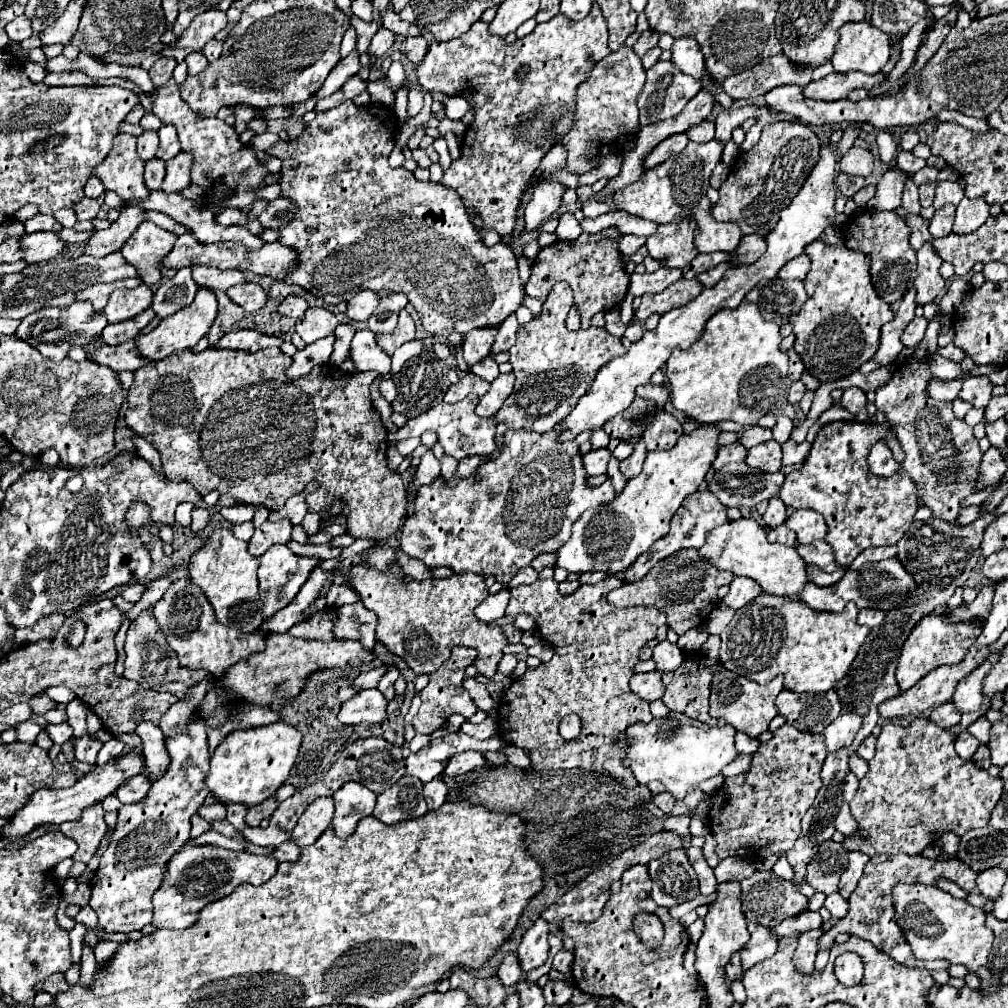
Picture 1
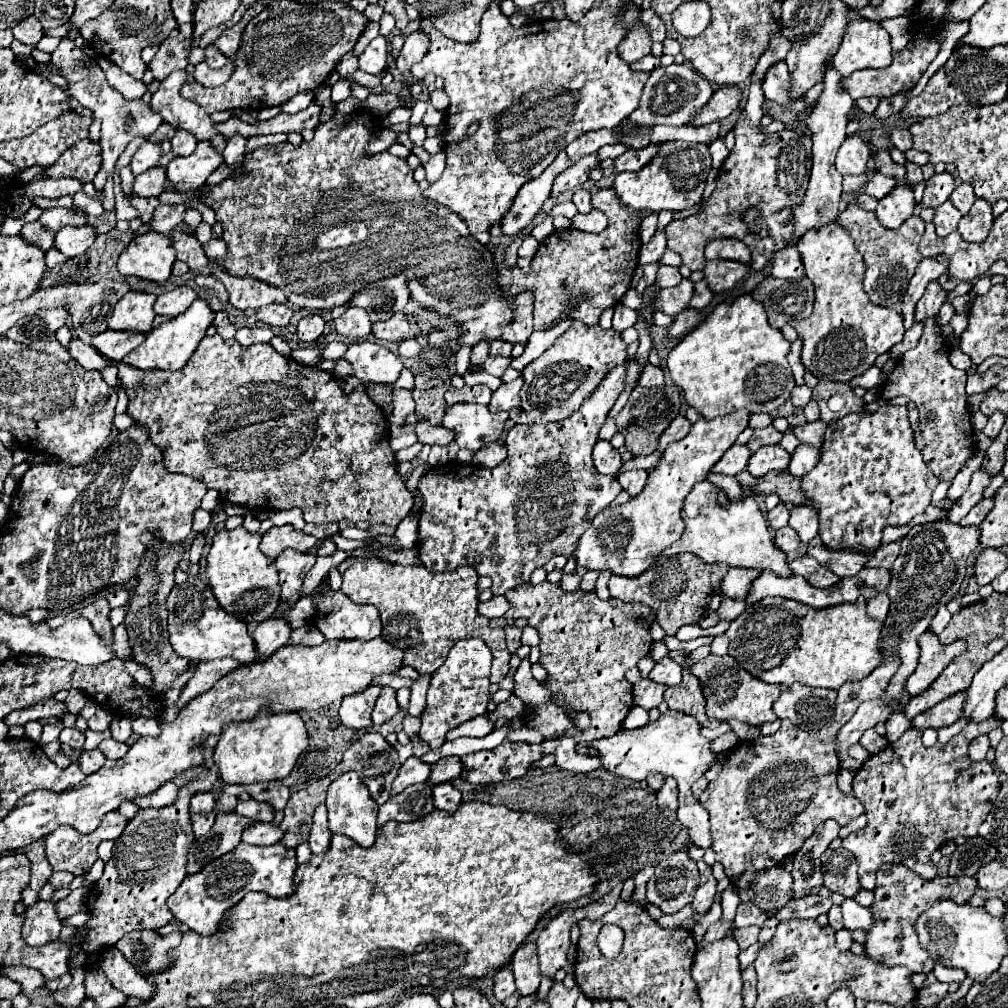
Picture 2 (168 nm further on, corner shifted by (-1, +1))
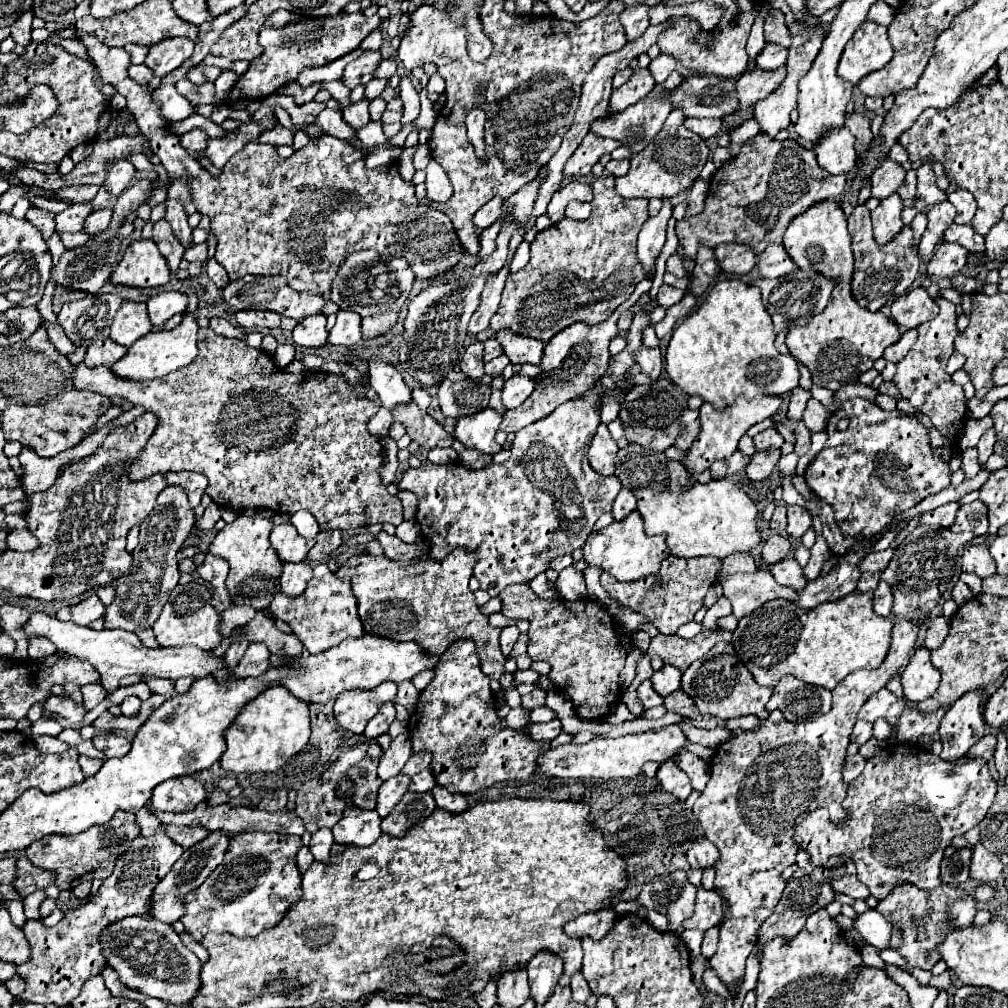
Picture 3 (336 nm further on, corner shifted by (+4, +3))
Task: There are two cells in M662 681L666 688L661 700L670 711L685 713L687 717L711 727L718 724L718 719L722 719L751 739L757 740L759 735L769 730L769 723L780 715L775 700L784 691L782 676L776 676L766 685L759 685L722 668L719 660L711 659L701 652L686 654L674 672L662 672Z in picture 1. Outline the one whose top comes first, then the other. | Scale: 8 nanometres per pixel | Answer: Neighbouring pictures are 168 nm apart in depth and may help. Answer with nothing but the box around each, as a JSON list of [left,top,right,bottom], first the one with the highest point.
[[661,652,721,727],[709,667,784,740]]

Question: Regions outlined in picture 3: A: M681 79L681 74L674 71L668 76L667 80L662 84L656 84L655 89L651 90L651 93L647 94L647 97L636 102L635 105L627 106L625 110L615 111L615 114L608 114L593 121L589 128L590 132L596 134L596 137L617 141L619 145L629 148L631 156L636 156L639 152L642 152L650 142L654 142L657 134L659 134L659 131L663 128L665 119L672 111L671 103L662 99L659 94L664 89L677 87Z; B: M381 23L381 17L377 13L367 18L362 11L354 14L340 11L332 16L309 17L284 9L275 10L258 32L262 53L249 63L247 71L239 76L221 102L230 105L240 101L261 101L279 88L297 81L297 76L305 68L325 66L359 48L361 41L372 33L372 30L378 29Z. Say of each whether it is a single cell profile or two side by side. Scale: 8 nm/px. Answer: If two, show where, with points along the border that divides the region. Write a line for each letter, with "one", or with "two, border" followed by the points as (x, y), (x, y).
A: one
B: one

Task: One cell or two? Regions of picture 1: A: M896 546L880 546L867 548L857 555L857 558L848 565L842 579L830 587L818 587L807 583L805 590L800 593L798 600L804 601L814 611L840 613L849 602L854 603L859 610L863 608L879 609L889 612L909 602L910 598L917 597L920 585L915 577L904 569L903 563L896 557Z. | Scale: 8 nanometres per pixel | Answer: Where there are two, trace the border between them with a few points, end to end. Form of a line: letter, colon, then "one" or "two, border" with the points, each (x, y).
A: two, border (895, 556), (865, 561), (856, 569), (848, 568)

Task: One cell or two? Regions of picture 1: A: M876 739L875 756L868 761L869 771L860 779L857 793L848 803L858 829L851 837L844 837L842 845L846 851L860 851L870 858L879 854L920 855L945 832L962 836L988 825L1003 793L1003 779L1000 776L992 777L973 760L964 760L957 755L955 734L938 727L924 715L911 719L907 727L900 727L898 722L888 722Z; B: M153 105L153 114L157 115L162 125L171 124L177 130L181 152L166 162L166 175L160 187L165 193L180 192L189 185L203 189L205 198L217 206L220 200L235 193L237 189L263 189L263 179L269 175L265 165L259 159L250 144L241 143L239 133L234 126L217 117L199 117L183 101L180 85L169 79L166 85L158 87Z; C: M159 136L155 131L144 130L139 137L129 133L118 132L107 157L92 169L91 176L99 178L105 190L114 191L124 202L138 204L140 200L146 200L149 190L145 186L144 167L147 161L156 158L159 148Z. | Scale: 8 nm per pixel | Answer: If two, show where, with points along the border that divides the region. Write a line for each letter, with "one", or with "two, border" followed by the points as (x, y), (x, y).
A: one
B: two, border (181, 151), (188, 152), (192, 156), (189, 174), (190, 184)
C: two, border (136, 138), (135, 150), (146, 161)

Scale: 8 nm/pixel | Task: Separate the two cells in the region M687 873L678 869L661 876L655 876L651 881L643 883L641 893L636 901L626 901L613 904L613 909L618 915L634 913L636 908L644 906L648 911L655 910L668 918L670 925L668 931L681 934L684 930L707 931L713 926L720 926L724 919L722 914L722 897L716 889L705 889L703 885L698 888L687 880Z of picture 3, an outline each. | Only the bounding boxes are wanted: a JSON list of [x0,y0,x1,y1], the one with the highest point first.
[[613,869,698,934],[683,885,724,931]]

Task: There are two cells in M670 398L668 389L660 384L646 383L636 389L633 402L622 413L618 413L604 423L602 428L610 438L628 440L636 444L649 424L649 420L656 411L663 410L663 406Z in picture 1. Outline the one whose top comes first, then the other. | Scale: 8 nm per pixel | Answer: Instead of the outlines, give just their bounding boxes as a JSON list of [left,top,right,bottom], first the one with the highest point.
[[636,382,670,410],[603,396,658,444]]

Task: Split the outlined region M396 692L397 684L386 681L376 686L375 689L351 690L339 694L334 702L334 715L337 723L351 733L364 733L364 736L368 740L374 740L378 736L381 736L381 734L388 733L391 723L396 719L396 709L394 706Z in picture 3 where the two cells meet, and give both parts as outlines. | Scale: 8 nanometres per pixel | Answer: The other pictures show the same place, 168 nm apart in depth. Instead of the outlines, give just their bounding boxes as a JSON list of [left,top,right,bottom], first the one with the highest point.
[[334,681,397,733],[364,702,396,740]]

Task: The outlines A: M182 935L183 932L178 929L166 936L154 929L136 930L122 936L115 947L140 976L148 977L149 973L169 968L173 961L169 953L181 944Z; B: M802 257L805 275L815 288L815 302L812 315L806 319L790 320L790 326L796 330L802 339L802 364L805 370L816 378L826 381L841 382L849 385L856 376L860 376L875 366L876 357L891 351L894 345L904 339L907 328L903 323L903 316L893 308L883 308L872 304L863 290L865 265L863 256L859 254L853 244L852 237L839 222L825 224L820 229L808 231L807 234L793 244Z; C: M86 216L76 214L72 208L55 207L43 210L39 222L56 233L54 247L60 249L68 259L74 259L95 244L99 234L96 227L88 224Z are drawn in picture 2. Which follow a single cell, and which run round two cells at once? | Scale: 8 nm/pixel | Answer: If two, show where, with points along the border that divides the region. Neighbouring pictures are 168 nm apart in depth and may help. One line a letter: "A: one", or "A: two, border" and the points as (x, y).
A: one
B: one
C: two, border (87, 224), (66, 225), (56, 233)

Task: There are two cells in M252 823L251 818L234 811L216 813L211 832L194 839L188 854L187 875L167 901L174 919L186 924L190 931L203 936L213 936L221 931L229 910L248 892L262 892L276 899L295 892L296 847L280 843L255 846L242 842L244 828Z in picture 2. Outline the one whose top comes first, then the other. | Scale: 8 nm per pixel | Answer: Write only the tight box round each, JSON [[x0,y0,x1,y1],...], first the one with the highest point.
[[187,813,253,875],[167,841,297,936]]

